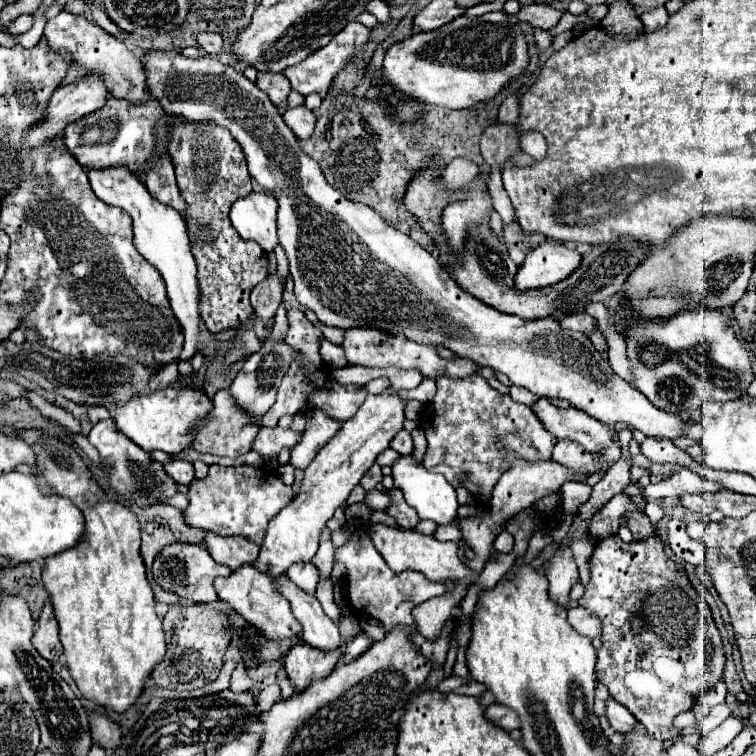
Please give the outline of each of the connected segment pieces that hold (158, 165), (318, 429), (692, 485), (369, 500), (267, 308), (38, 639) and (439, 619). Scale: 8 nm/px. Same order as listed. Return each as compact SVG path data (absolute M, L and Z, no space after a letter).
M160 156L146 168L144 184L156 200L160 200L166 206L172 206L180 214L186 212L186 202L178 192L178 186L174 180L174 166L168 156Z
M308 410L306 414L306 430L302 434L300 444L296 444L296 448L292 448L290 452L290 464L304 470L314 456L320 452L320 448L338 432L340 424L332 418L328 418L324 412L320 410Z
M682 468L680 472L676 472L676 474L672 474L668 480L662 480L662 482L658 482L658 484L648 484L644 490L642 490L642 496L646 498L646 500L658 500L658 498L664 498L664 496L682 496L682 494L692 494L692 492L702 492L702 484L704 484L704 480L696 474L696 472L692 472L692 470L688 470L688 468Z
M370 490L366 496L366 504L374 510L386 510L390 504L390 496L388 492L378 492L378 490Z
M278 270L272 272L264 282L260 282L252 290L252 308L262 320L274 318L280 302L282 302L282 292L284 292L284 280L280 278Z
M50 602L42 608L42 614L38 618L38 628L32 636L32 644L38 650L42 658L48 658L50 662L58 662L62 656L62 644L58 640L58 622L54 618L54 608Z
M448 582L448 588L452 588L452 592L446 592L446 596L430 598L412 610L412 616L416 620L416 632L428 636L430 640L436 640L436 636L440 636L440 628L444 628L444 620L452 616L452 608L456 608L456 604L462 602L468 590L464 588L464 584L456 584L456 582Z

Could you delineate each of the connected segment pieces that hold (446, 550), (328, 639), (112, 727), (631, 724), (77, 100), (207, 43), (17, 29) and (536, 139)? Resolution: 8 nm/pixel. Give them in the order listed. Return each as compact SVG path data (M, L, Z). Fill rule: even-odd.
M366 524L364 530L368 532L368 536L372 538L372 544L376 546L376 550L382 554L382 558L388 562L388 566L394 572L404 572L404 570L416 570L422 572L428 580L434 582L444 582L444 580L460 580L472 574L470 568L466 568L462 564L462 560L458 558L458 544L456 542L438 542L432 536L420 534L416 530L402 530L402 528L392 528L386 524Z
M278 576L274 580L276 588L280 588L280 596L284 596L290 602L292 614L296 616L296 620L300 620L302 640L306 644L320 650L332 650L344 644L338 632L338 624L324 614L316 596L310 596L304 590L300 590L294 582L290 582L288 576Z
M90 712L88 718L90 718L92 742L104 746L106 752L112 754L116 750L116 746L120 744L120 736L122 736L120 726L114 720L110 720L108 716L98 714L98 712Z
M614 698L606 700L606 718L608 718L610 726L622 734L632 732L636 728L636 718L628 712L628 708L620 706Z
M86 76L86 78L80 78L72 84L66 84L66 86L60 86L52 98L50 98L50 104L48 104L48 116L46 120L42 120L40 124L32 126L30 132L24 134L24 144L30 146L30 148L36 148L36 146L42 146L44 142L48 142L52 136L56 136L58 132L62 132L70 122L76 122L96 110L100 110L104 106L104 102L108 100L108 88L104 88L104 84L100 84L100 76Z
M198 32L196 42L206 54L218 54L222 50L222 44L224 44L222 36L214 34L214 32Z
M22 14L22 16L18 16L18 18L12 22L10 26L10 33L20 36L20 34L28 32L28 30L32 28L32 24L34 24L34 18L32 18L32 14Z
M538 132L520 134L520 146L522 146L522 152L534 156L536 160L544 158L544 154L546 154L546 140L544 140L544 136L538 134Z

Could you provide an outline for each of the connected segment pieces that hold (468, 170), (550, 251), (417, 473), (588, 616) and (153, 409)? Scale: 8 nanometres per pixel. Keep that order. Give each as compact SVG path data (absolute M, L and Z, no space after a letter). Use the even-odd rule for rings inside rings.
M456 158L442 170L442 180L448 190L458 190L458 188L464 188L464 184L472 184L478 172L480 168L476 162L466 158Z
M560 242L538 244L526 254L524 264L514 276L514 284L520 292L552 286L570 276L580 266L580 258L578 250L568 250Z
M414 454L402 456L392 464L392 478L394 478L394 488L398 488L404 494L404 500L408 506L412 506L422 520L432 520L436 524L450 524L456 518L458 510L458 500L456 500L456 490L444 480L440 474L432 474L424 468L422 462L414 458Z
M582 606L568 610L568 622L578 634L584 634L588 638L600 636L600 618Z
M164 388L148 396L130 400L126 406L112 410L116 428L124 432L146 452L162 450L166 454L180 454L192 444L192 424L200 424L202 416L212 410L212 400L198 388Z

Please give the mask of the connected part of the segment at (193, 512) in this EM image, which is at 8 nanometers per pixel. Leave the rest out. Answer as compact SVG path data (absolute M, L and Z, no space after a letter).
M210 466L210 472L204 480L192 480L188 490L188 508L182 512L184 522L202 528L208 532L216 532L220 536L246 536L258 546L264 542L268 522L294 498L290 486L282 482L280 476L268 474L262 468L254 466Z

